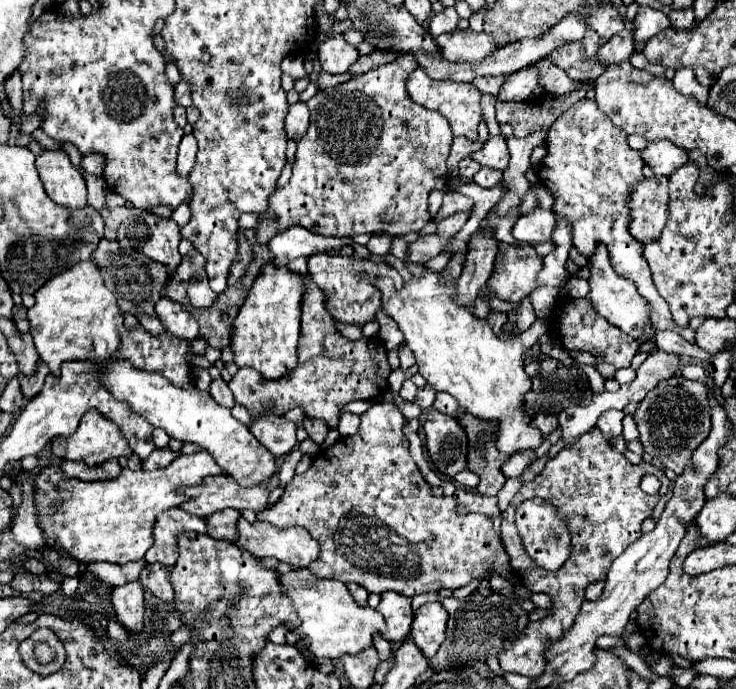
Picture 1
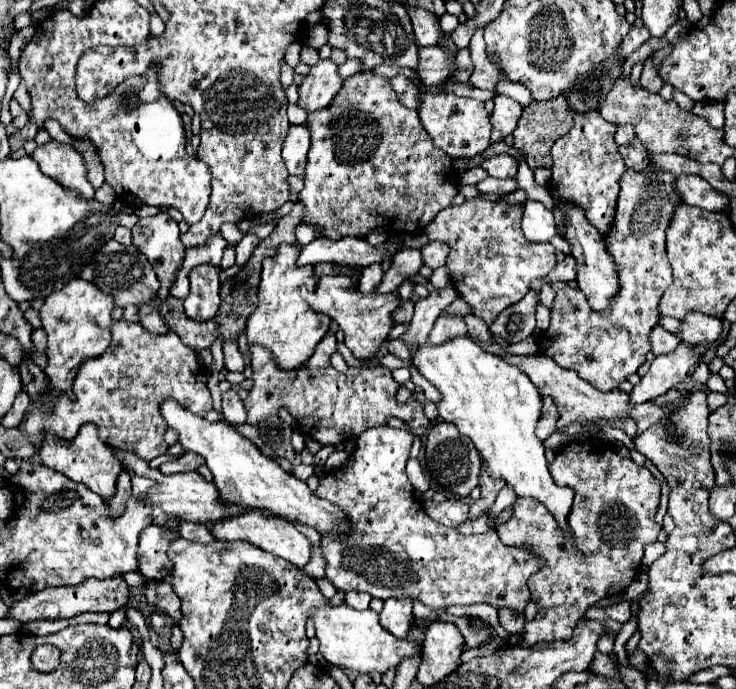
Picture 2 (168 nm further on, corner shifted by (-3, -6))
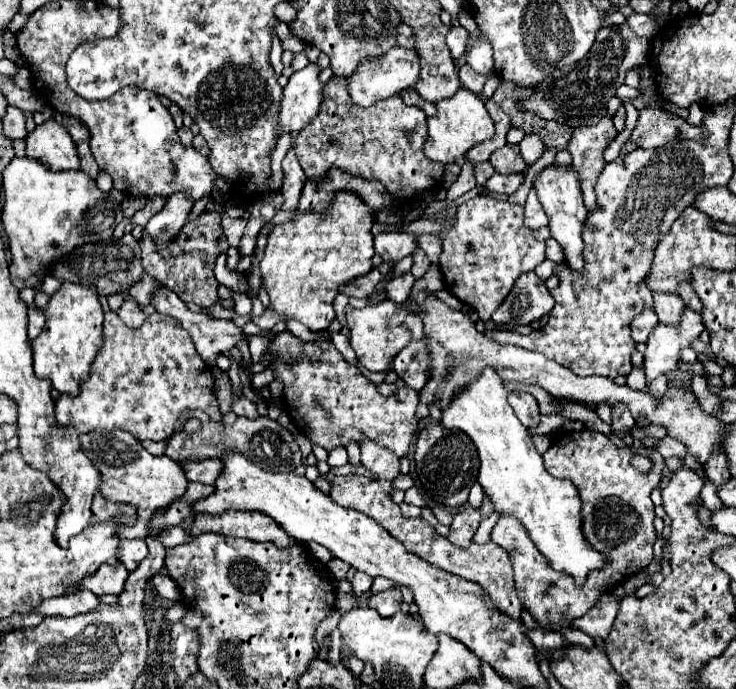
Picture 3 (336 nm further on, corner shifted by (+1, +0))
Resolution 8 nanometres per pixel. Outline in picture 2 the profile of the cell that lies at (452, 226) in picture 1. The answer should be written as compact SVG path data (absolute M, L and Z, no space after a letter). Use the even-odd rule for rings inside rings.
M429 241L423 249L423 263L431 269L437 269L445 263L447 255L449 255L449 243L445 241Z

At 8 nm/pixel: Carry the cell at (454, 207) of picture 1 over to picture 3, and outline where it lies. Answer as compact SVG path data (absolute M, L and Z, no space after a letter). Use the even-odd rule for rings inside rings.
M481 195L481 197L475 197L467 203L463 203L457 209L457 221L443 239L443 253L439 259L439 267L443 273L445 285L449 283L447 289L451 289L451 293L457 299L471 305L477 311L479 319L491 321L491 315L503 303L503 299L509 295L515 279L521 273L533 271L543 261L545 261L545 243L537 241L533 237L533 231L523 225L523 207L513 205L509 201L499 201L499 199Z

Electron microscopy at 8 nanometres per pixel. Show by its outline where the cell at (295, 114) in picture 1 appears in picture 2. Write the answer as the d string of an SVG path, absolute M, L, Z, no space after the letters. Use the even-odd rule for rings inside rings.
M291 125L283 143L283 159L291 175L303 177L307 151L309 151L309 131L307 125Z

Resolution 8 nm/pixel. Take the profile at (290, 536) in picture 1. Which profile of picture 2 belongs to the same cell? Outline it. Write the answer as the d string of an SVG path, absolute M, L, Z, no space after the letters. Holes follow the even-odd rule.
M247 511L243 515L237 515L235 519L225 519L225 521L215 523L211 527L211 531L219 541L247 541L247 543L251 543L251 545L255 545L267 553L273 553L273 555L287 559L289 563L293 563L297 567L303 567L311 559L309 539L303 533L299 533L291 523L283 521L281 517L277 519L275 515L265 515L259 511Z

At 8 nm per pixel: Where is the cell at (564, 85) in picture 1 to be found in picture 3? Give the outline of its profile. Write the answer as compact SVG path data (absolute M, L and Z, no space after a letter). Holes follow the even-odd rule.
M463 65L461 69L459 69L459 79L461 79L461 85L465 87L465 89L469 89L471 93L481 93L483 91L483 85L485 85L485 81L487 79L483 79L477 71L473 71L469 65Z

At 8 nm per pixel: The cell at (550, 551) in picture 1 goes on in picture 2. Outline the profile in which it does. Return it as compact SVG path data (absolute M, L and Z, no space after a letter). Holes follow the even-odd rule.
M389 425L371 427L357 437L357 459L349 461L333 471L327 471L319 479L315 491L317 497L337 505L349 523L349 535L325 535L321 541L321 553L325 559L325 579L337 591L365 591L377 599L419 599L429 607L449 607L449 605L473 605L489 603L493 607L509 607L523 611L527 605L527 579L543 569L547 563L543 557L533 555L529 545L509 547L503 545L495 529L481 535L461 535L459 531L433 521L423 503L417 501L415 489L407 479L405 463L413 445L413 435L403 429L393 429Z

